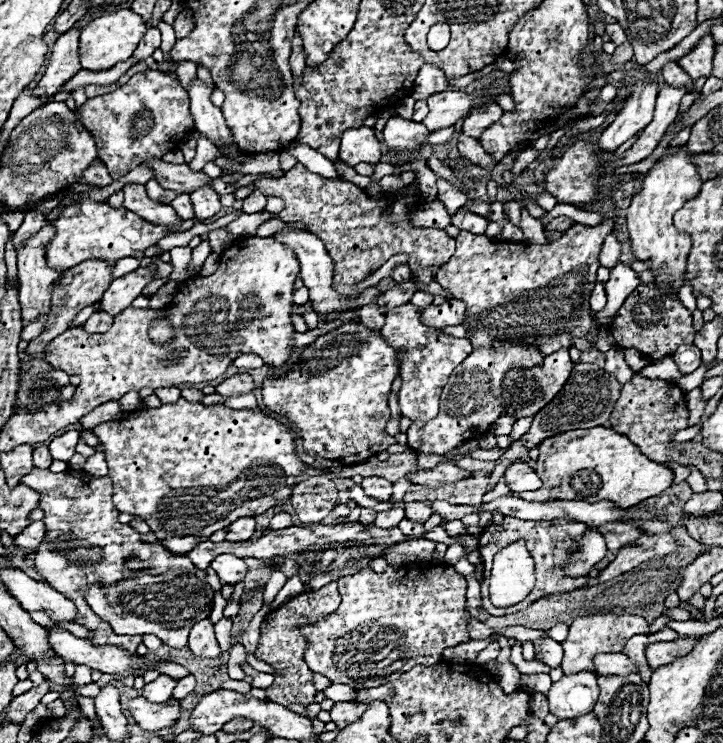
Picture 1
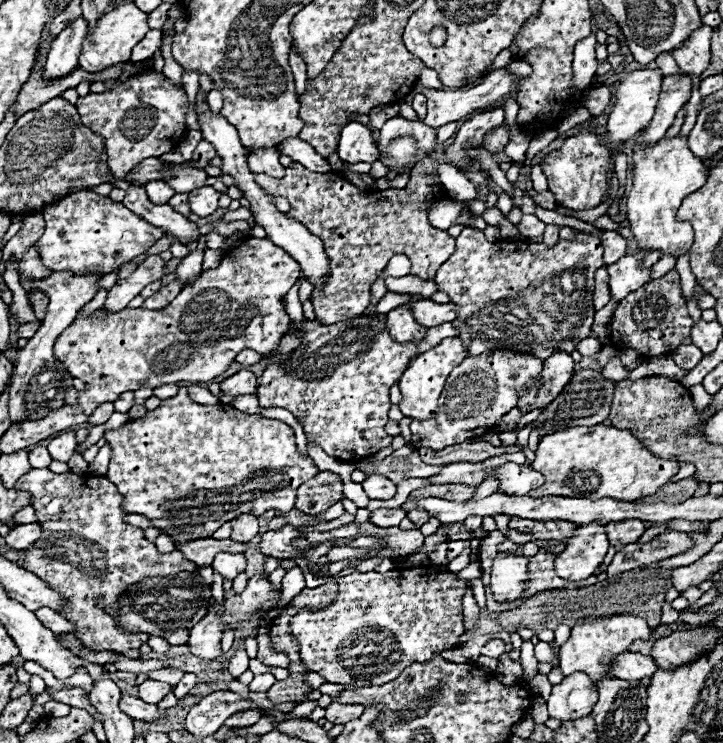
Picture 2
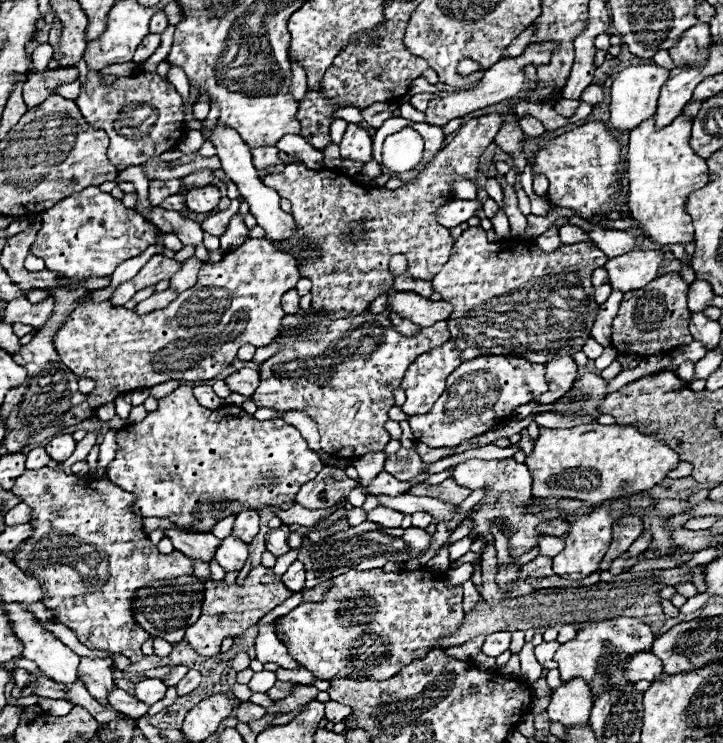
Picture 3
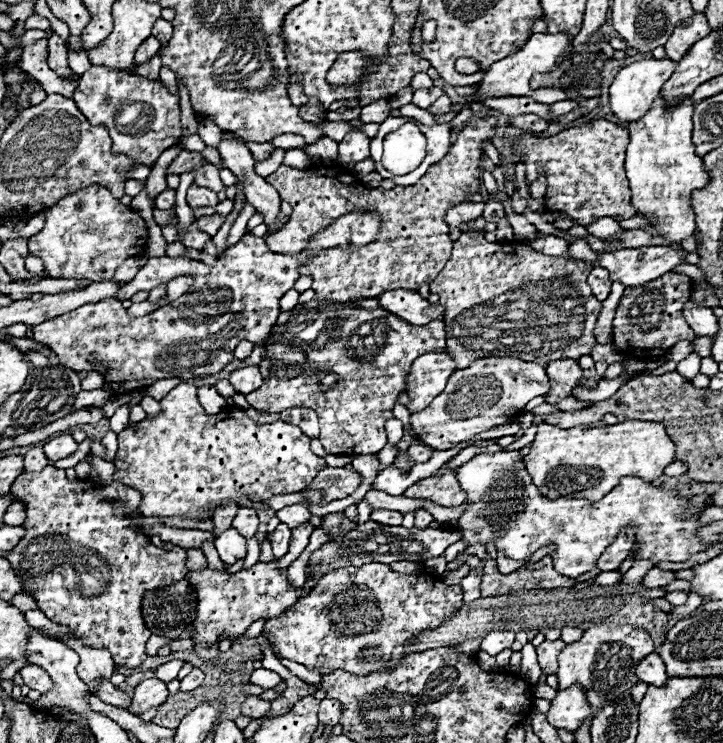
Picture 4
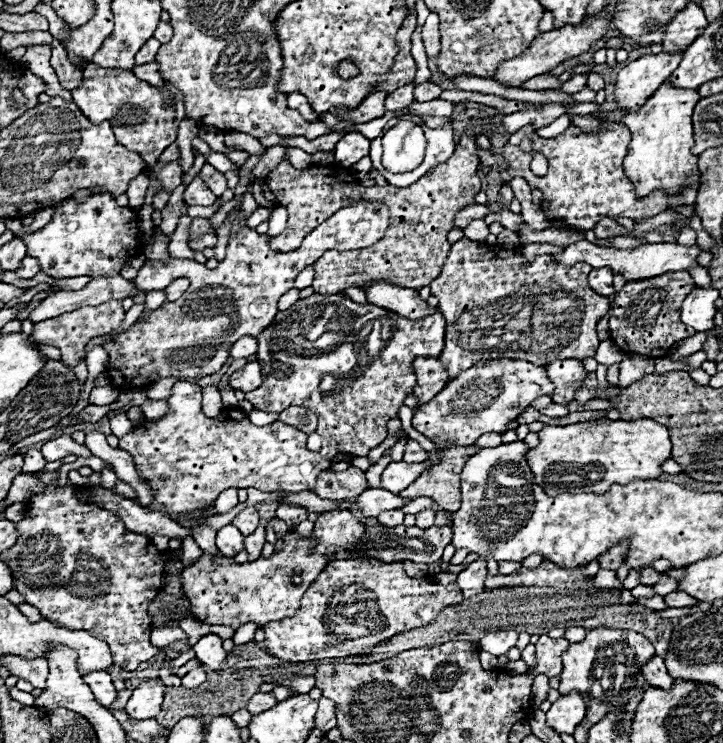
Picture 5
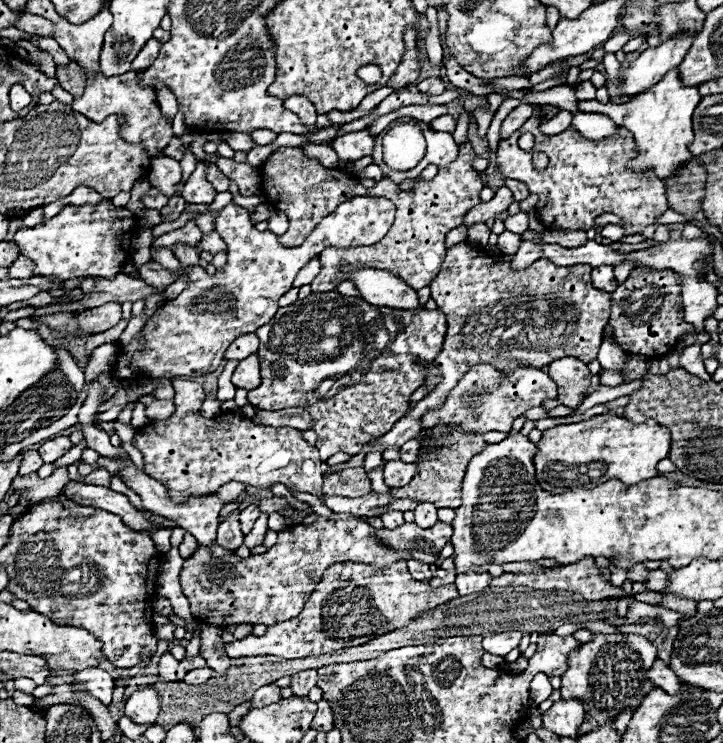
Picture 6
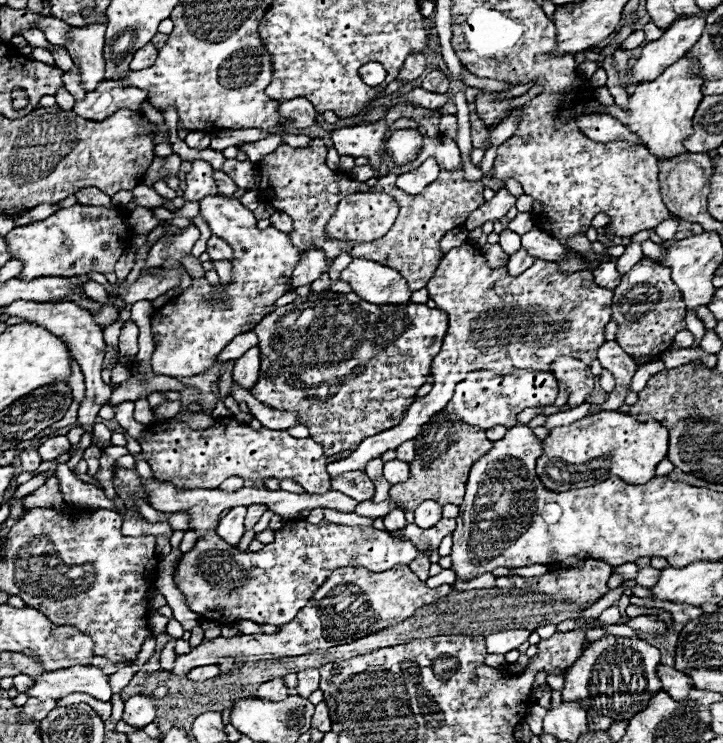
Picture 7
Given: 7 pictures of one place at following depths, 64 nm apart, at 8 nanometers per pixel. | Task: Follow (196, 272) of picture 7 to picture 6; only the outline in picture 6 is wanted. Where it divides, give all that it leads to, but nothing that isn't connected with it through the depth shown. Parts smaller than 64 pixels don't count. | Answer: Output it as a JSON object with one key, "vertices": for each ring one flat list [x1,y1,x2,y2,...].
{"vertices":[[180,246,174,254,176,254,176,258,178,258,184,266,200,266,200,256,196,254,196,250,194,250,194,248]]}

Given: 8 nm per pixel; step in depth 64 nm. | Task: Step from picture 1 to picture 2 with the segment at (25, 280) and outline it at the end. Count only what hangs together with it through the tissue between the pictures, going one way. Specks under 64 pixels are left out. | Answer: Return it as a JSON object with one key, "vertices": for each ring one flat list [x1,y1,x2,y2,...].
{"vertices":[[32,246,20,260,20,272,28,278,34,278,34,280,40,280,44,276,48,276,48,268,44,268,42,260,40,260,40,254,36,250,36,246]]}

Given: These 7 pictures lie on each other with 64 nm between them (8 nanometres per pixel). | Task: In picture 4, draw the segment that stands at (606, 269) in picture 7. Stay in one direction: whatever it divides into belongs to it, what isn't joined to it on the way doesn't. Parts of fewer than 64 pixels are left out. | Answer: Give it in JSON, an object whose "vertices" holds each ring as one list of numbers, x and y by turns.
{"vertices":[[600,266,598,268,592,268,592,272,588,276,588,284,590,284,590,288,592,288,592,292,594,292,594,296,598,300,606,300,608,298,612,280,610,280,606,268,600,268]]}

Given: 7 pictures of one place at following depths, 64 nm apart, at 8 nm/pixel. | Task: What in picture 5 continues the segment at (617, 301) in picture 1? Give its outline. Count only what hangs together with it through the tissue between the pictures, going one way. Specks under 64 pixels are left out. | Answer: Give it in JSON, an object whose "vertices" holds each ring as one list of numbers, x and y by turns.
{"vertices":[[580,240,580,242,570,244,568,248,564,248,562,254,554,254,554,260,558,264,564,264,564,266,572,266,576,262,586,262,592,268,608,266,608,268,612,268,612,272,624,274,626,280,640,280,640,278,652,278,652,276,658,276,658,274,664,274,664,272,696,268,698,266,696,258,698,258,700,252,702,250,700,250,698,244,684,246,684,244,676,244,676,242,662,242,662,244,642,244,634,250,616,250,616,248,596,246,588,240]]}

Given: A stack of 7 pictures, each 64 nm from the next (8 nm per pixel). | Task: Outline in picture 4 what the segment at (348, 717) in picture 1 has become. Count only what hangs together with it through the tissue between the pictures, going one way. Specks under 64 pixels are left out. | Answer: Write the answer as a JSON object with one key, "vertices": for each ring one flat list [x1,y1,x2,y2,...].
{"vertices":[[324,698,320,700,320,710,318,710,318,720,320,724,324,726,336,726,338,724,338,718,340,718,340,702,338,700,330,700,330,698]]}

